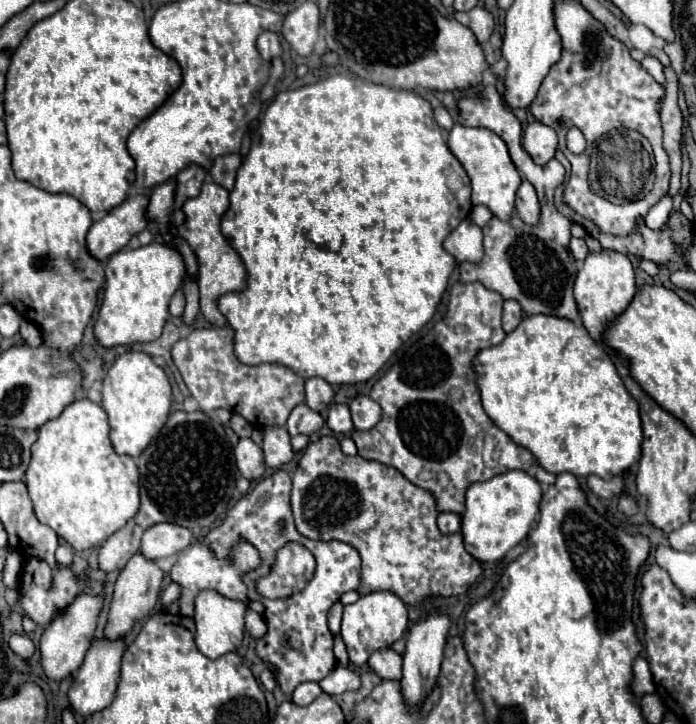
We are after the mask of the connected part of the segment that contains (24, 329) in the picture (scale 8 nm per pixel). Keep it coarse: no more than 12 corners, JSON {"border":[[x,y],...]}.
{"border":[[28,320],[20,324],[20,334],[28,346],[40,346],[42,334]]}

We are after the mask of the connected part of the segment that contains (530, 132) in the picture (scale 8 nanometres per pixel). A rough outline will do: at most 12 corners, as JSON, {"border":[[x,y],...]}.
{"border":[[532,122],[522,146],[536,164],[554,158],[558,136],[550,126]]}

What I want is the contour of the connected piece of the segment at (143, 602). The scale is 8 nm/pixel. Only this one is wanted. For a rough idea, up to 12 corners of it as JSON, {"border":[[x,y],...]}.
{"border":[[142,554],[114,586],[106,640],[124,638],[150,614],[164,572]]}

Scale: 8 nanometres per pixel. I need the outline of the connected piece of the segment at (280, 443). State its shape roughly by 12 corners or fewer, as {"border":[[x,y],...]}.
{"border":[[282,426],[264,430],[266,466],[280,468],[294,456]]}

